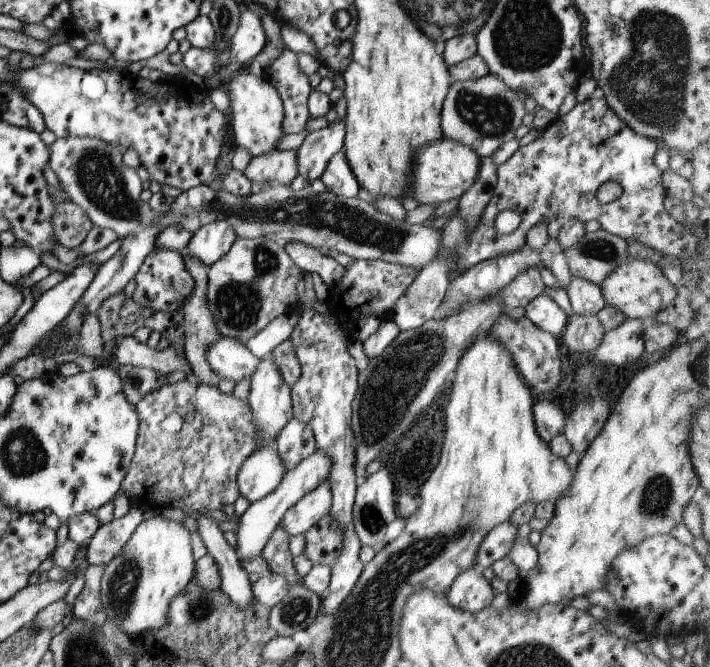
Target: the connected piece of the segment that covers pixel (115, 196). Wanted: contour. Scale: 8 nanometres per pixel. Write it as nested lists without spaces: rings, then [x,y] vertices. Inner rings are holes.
[[[68,136],[56,139],[50,146],[49,164],[70,201],[80,206],[88,218],[102,228],[114,230],[121,239],[140,234],[146,227],[140,222],[139,210],[142,180],[134,168],[124,166],[124,150],[95,138]]]

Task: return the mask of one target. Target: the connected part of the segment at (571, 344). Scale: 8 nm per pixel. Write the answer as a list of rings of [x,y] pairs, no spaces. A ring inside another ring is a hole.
[[[573,314],[567,317],[567,326],[561,337],[571,351],[592,354],[600,346],[605,331],[597,316]]]

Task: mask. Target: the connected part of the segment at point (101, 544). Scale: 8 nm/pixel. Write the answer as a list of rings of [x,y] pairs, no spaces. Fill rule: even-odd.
[[[129,508],[125,516],[100,525],[86,547],[88,566],[106,566],[114,560],[122,552],[126,542],[132,538],[134,530],[144,520],[143,513],[140,508]]]

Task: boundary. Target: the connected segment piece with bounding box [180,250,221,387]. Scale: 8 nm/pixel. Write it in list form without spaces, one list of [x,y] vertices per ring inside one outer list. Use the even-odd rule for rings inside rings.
[[[185,250],[182,252],[184,258],[184,266],[186,270],[190,272],[190,276],[194,278],[194,290],[190,292],[190,296],[186,298],[186,304],[180,311],[183,315],[183,329],[184,334],[184,355],[190,368],[192,369],[193,375],[200,384],[207,384],[208,386],[216,387],[220,382],[219,376],[213,372],[210,368],[210,362],[206,360],[206,350],[210,348],[210,344],[216,342],[221,337],[221,333],[216,330],[216,324],[210,308],[208,308],[207,300],[207,269],[206,264],[202,264],[202,260],[198,258],[192,258],[185,254]]]

